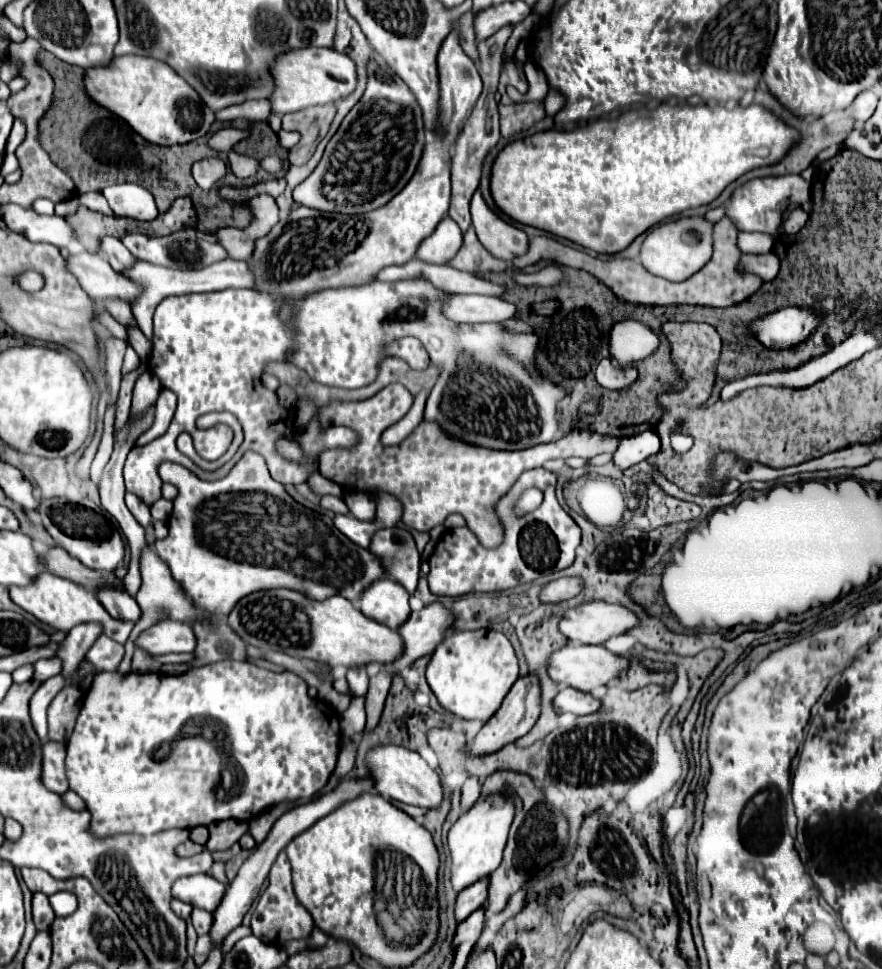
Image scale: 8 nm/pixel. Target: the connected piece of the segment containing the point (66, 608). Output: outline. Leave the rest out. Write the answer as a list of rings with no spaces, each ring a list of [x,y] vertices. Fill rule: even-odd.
[[[50,572],[38,574],[28,586],[10,586],[10,598],[20,608],[34,614],[38,620],[42,620],[42,622],[46,622],[46,624],[50,624],[50,626],[54,626],[56,630],[62,630],[62,632],[68,632],[72,626],[78,626],[78,624],[84,624],[84,622],[100,622],[104,626],[106,636],[124,644],[128,640],[132,628],[134,628],[134,622],[112,618],[104,610],[104,606],[100,606],[100,600],[96,598],[96,592],[90,592],[88,588],[84,588],[80,584],[74,584],[72,580],[60,578],[60,576],[50,574]]]

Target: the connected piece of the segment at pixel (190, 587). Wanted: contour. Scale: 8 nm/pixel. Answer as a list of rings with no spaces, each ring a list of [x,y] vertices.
[[[244,454],[230,474],[216,482],[204,482],[188,468],[172,462],[162,462],[158,466],[158,476],[162,482],[174,484],[178,488],[178,496],[170,514],[170,534],[156,540],[154,547],[170,566],[172,578],[180,584],[194,606],[208,614],[228,616],[240,598],[272,588],[296,590],[312,600],[326,600],[330,596],[358,600],[370,584],[386,576],[386,568],[380,558],[350,542],[340,530],[336,530],[332,518],[316,514],[294,502],[292,496],[286,494],[284,486],[272,480],[260,454]]]

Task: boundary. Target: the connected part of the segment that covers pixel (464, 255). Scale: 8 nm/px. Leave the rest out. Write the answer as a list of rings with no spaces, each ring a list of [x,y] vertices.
[[[470,228],[464,234],[464,246],[454,256],[454,260],[450,260],[448,264],[454,266],[456,270],[474,272],[474,274],[482,274],[482,272],[504,272],[504,270],[508,270],[508,262],[492,258],[492,254],[478,242],[478,238],[474,234],[474,228]]]

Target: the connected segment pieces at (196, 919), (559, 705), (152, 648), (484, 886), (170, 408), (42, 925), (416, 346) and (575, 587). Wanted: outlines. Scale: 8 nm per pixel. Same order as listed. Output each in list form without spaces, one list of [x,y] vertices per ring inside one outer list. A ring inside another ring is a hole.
[[[196,908],[192,910],[192,924],[194,924],[198,936],[208,934],[210,928],[212,928],[212,922],[214,922],[214,918],[212,918],[210,912],[206,912],[206,910],[196,910]]]
[[[564,688],[556,700],[554,700],[556,712],[564,714],[564,712],[572,712],[576,716],[586,716],[586,714],[594,714],[600,710],[602,702],[598,698],[594,698],[592,694],[580,692],[576,688]]]
[[[166,620],[144,630],[144,634],[138,636],[136,646],[148,650],[154,656],[170,652],[194,652],[196,636],[190,624]]]
[[[488,878],[464,888],[456,898],[456,920],[462,922],[468,918],[476,908],[480,908],[488,898]]]
[[[164,388],[164,390],[160,392],[158,402],[156,402],[154,422],[152,422],[152,426],[136,440],[136,444],[138,444],[138,446],[144,446],[144,444],[152,442],[154,438],[162,436],[162,434],[168,430],[168,426],[170,426],[170,420],[172,420],[172,416],[174,416],[174,410],[176,410],[176,394],[174,394],[172,390],[166,390],[166,388]]]
[[[34,894],[32,898],[32,916],[34,916],[34,926],[36,930],[50,930],[54,916],[54,910],[48,902],[48,896],[44,894]]]
[[[408,336],[408,338],[398,338],[394,342],[390,342],[386,348],[384,348],[384,356],[390,358],[390,356],[396,356],[400,360],[404,360],[410,368],[414,370],[426,370],[430,366],[430,358],[428,358],[428,352],[424,350],[422,342]]]
[[[560,578],[554,580],[550,584],[544,586],[540,600],[542,602],[562,602],[562,600],[570,600],[576,594],[580,594],[584,590],[584,580],[582,578]]]

